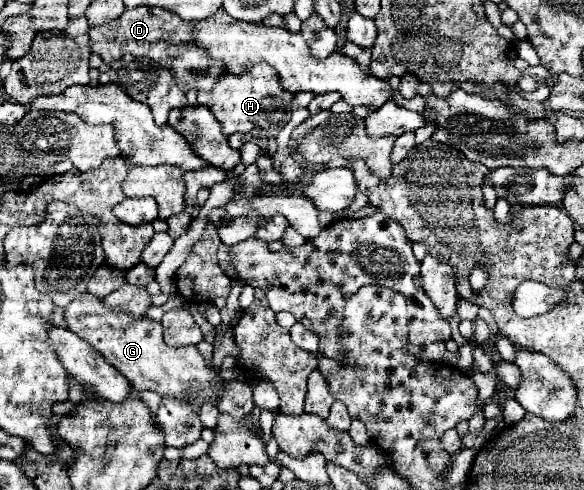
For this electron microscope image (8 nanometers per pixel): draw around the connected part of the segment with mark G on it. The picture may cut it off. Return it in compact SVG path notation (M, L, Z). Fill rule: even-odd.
M84 292L78 294L64 312L66 326L84 338L90 346L94 346L116 370L120 370L134 390L154 390L160 396L174 398L190 398L196 392L198 402L218 400L218 392L224 382L214 372L212 364L202 358L196 346L170 348L164 344L164 328L160 322L150 318L136 318L128 312L118 312L118 308L108 308L102 298Z

